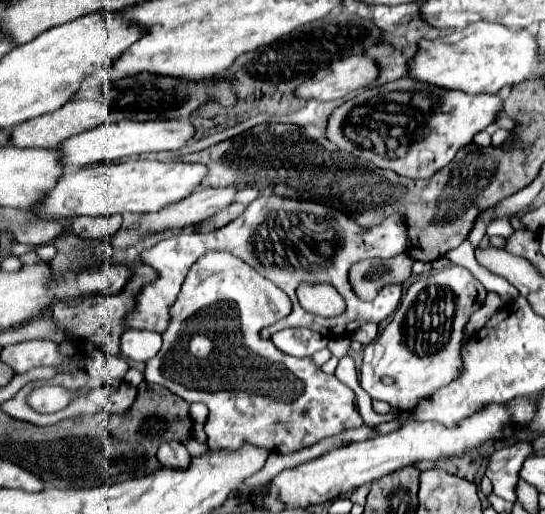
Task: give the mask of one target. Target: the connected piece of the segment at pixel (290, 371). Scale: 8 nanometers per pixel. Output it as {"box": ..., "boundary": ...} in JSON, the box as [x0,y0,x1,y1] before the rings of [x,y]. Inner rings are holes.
{"box":[145,253,363,453],"boundary":[[[205,253],[197,263],[193,263],[181,285],[177,301],[171,309],[173,325],[169,325],[169,329],[163,333],[161,351],[145,363],[145,381],[157,383],[189,403],[201,401],[209,407],[209,423],[205,423],[205,433],[207,445],[211,449],[233,451],[249,443],[271,453],[295,453],[299,449],[315,445],[325,437],[361,427],[363,419],[359,413],[355,413],[355,393],[347,385],[343,385],[335,375],[325,375],[319,367],[313,365],[311,359],[285,355],[275,349],[271,341],[259,337],[259,331],[263,327],[269,327],[275,321],[287,317],[289,311],[289,297],[271,281],[261,277],[253,267],[245,265],[245,261],[233,257],[231,253]],[[197,329],[225,329],[225,335],[213,339],[211,335],[199,333]],[[207,341],[213,343],[209,355]]]}

